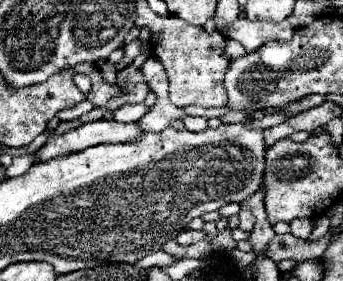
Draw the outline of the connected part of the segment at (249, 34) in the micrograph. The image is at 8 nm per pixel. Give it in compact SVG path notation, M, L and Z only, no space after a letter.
M239 18L235 20L235 24L231 24L231 28L219 28L219 32L225 38L241 42L247 52L255 52L269 40L291 40L295 34L295 28L287 20L251 22L247 18Z

